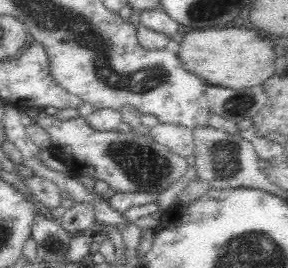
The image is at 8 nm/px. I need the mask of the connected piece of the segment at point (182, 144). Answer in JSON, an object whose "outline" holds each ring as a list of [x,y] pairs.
{"outline":[[[159,122],[154,125],[149,134],[155,141],[163,143],[177,154],[185,156],[194,154],[192,128],[182,126],[181,123]]]}

